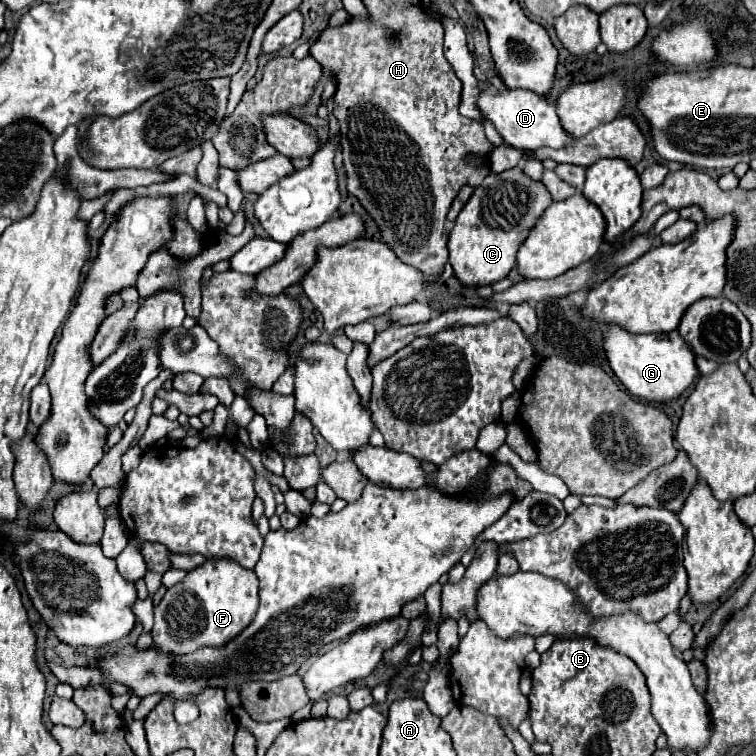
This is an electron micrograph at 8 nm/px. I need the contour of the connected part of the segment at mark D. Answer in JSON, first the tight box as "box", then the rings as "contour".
{"box":[477,89,575,151],"contour":[[[507,89],[501,93],[483,91],[479,95],[477,107],[481,109],[483,117],[493,121],[501,137],[517,149],[525,149],[525,151],[535,151],[541,147],[561,149],[575,141],[575,137],[563,129],[555,103],[549,103],[543,95],[537,95],[533,91],[527,91],[527,89],[515,89],[515,91]]]}

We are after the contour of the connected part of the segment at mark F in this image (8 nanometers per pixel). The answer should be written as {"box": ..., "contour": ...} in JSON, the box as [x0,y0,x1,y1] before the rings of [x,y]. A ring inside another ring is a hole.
{"box":[153,559,259,655],"contour":[[[207,559],[201,567],[167,589],[163,601],[155,605],[153,647],[163,655],[189,655],[201,647],[225,647],[255,619],[259,607],[259,587],[253,569],[245,569],[231,559]]]}

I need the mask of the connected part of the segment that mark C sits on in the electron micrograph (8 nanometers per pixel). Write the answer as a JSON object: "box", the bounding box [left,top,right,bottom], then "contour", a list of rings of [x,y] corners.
{"box":[449,167,553,285],"contour":[[[521,167],[503,173],[489,173],[459,213],[449,231],[449,261],[463,285],[491,285],[509,275],[517,263],[517,251],[527,239],[535,221],[553,203],[541,181],[533,181]]]}

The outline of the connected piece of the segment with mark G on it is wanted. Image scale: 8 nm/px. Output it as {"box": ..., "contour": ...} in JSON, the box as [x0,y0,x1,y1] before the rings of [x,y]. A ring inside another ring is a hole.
{"box":[605,327,699,401],"contour":[[[609,327],[605,333],[605,351],[617,379],[631,395],[643,401],[673,401],[691,389],[699,377],[695,353],[683,343],[677,331],[669,335],[631,335],[621,327]]]}

